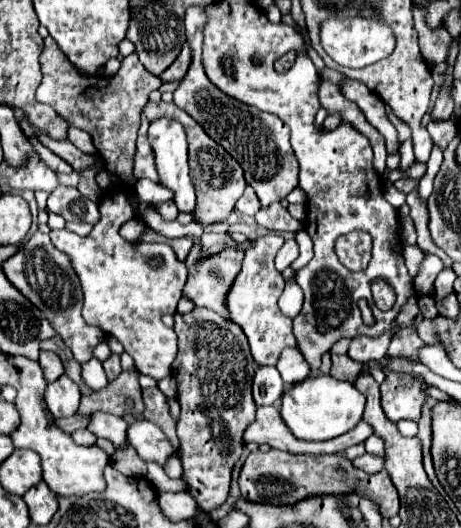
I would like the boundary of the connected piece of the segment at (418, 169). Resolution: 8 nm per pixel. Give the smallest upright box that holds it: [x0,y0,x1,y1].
[395,163,427,179]

